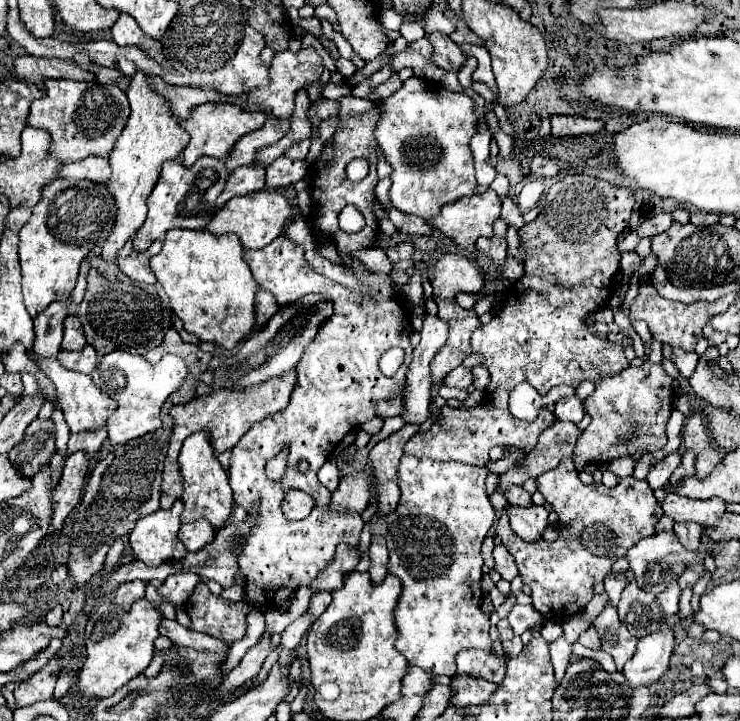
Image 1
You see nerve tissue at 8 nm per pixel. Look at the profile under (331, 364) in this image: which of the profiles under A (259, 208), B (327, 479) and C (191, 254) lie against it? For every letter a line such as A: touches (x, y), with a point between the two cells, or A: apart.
A: touches (266, 245)
B: touches (318, 477)
C: touches (249, 268)

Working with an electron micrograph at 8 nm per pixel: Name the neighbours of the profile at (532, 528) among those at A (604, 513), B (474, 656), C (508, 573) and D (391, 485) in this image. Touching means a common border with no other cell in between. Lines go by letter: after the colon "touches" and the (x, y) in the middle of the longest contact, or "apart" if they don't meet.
A: touches (524, 539)
B: apart
C: apart
D: apart

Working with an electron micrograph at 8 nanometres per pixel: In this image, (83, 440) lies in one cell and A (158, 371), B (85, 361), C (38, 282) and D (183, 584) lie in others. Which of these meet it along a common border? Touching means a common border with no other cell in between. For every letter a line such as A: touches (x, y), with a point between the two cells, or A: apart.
A: touches (106, 431)
B: apart
C: apart
D: apart

